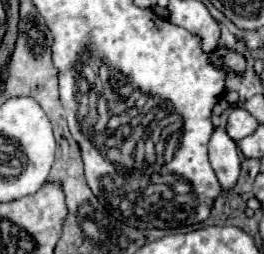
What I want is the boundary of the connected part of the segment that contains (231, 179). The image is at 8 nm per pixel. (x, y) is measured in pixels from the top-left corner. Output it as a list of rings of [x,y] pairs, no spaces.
[[[215,126],[209,138],[209,162],[223,190],[231,190],[239,178],[241,158],[235,140],[231,140],[221,126]]]

